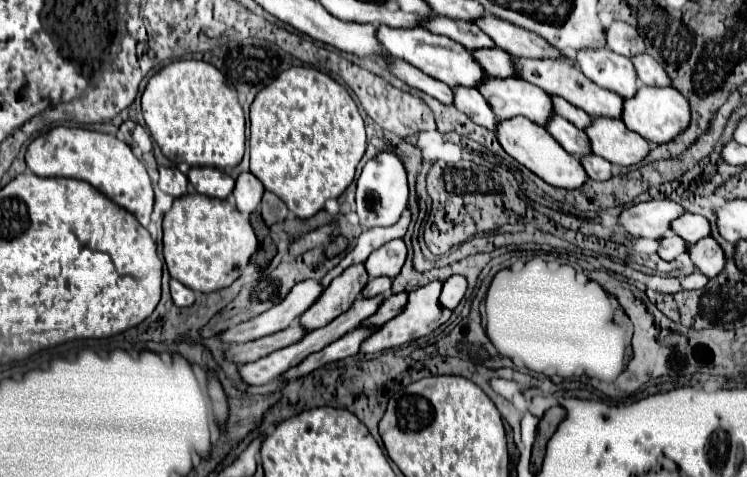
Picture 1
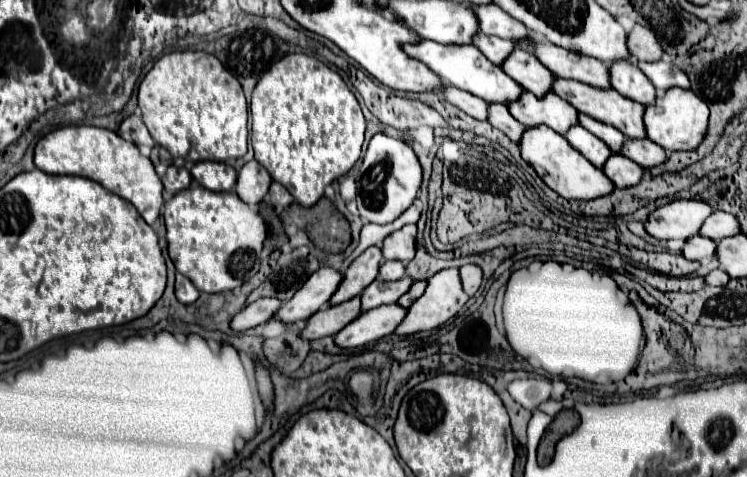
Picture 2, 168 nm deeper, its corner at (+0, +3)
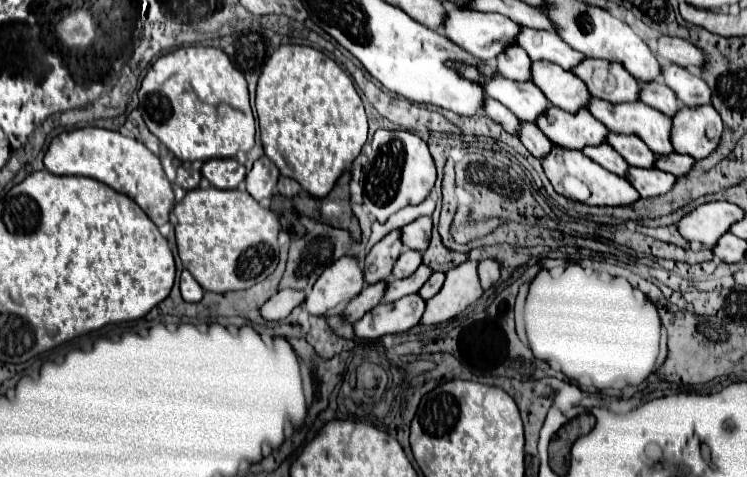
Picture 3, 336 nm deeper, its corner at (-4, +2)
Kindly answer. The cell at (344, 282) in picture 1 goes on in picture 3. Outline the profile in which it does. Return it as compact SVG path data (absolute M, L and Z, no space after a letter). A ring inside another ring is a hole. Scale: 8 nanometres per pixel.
M399 231L385 235L377 245L373 245L373 249L365 257L365 267L363 267L367 285L379 283L391 277L391 269L401 253L401 247L403 245L399 243Z

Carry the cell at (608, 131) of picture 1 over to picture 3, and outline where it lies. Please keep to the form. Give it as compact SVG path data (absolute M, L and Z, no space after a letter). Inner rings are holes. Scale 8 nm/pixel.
M679 153L655 157L655 167L661 171L667 171L667 173L673 173L675 177L685 175L691 169L691 163L695 163L695 159L691 159L689 155L679 155Z

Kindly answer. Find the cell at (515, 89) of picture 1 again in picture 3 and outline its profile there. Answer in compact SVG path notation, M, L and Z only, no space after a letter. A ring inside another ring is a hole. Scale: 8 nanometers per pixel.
M549 107L535 119L535 125L543 131L543 135L547 135L549 141L569 149L599 145L609 133L609 129L583 107L577 113L567 113L559 107Z

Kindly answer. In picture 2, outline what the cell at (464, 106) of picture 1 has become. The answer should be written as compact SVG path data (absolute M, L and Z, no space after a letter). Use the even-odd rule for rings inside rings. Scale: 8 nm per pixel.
M489 104L489 122L495 128L499 128L501 132L505 132L517 144L519 144L519 138L523 136L523 130L527 130L525 126L521 126L521 122L517 122L511 116L507 106L503 106L503 104Z

